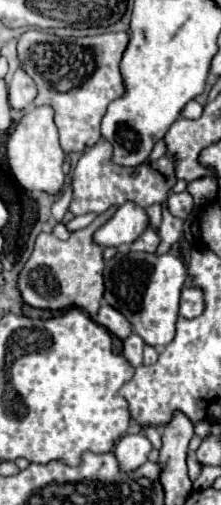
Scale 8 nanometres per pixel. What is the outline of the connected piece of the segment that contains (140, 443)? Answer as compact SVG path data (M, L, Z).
M143 433L137 435L125 435L115 449L117 459L121 461L121 469L137 469L147 461L147 455L151 453L153 445Z

